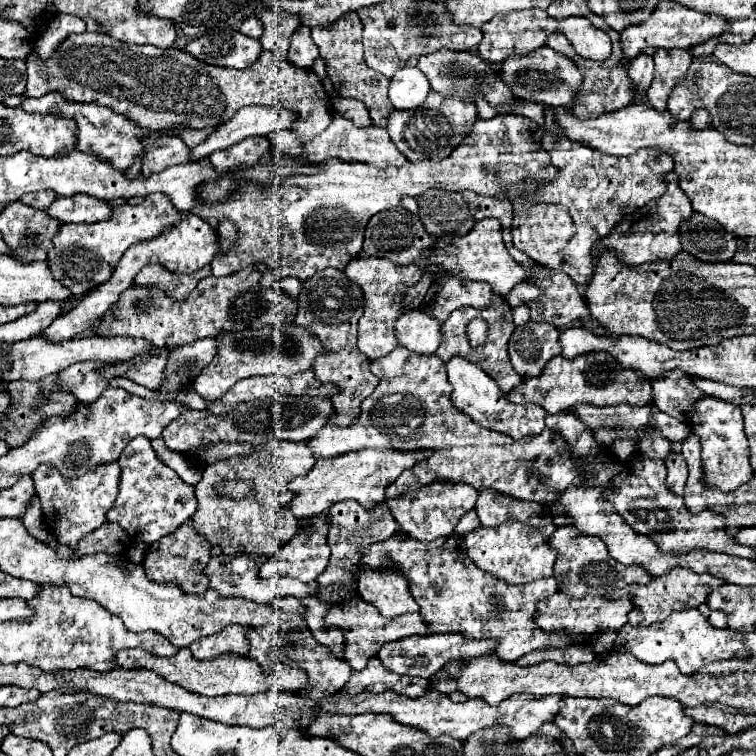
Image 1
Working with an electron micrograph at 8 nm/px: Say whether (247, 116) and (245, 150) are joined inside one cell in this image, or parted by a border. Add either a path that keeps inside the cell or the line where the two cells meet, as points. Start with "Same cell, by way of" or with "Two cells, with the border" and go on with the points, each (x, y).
Two cells, with the border (209, 157), (212, 153), (227, 149), (228, 147), (231, 147), (232, 145), (235, 145), (236, 143), (243, 141), (244, 139), (255, 136), (268, 136)

